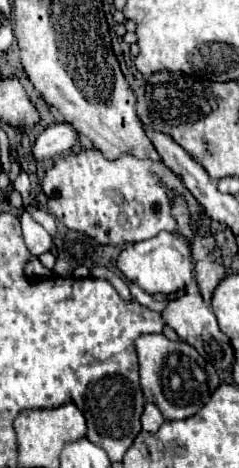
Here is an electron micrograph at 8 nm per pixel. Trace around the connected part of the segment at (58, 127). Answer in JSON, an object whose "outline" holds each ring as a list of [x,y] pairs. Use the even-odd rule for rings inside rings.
{"outline":[[[56,123],[56,125],[46,127],[38,135],[38,139],[32,147],[32,155],[36,161],[44,161],[48,157],[58,157],[58,155],[68,153],[76,143],[78,143],[78,137],[76,137],[76,131],[72,129],[72,125]]]}

